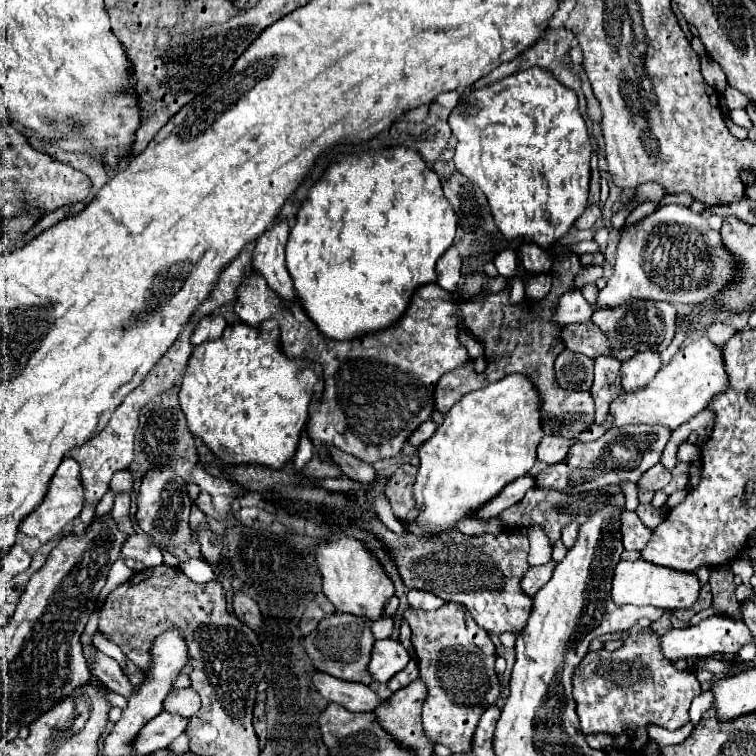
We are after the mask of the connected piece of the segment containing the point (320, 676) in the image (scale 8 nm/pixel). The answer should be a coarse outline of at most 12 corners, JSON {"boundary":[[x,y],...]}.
{"boundary":[[322,671],[312,683],[324,699],[350,711],[374,711],[382,703],[368,685]]}

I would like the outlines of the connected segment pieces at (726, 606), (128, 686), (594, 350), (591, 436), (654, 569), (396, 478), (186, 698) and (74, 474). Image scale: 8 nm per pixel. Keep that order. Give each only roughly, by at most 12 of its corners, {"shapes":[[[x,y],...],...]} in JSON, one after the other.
{"shapes":[[[712,569],[712,607],[732,619],[740,617],[732,571]],[[96,653],[94,675],[112,691],[128,697],[134,685],[118,661]],[[592,323],[562,331],[566,349],[588,357],[610,353],[607,337]],[[608,413],[604,425],[592,425],[580,435],[580,441],[594,441],[612,427]],[[620,561],[614,569],[616,605],[692,607],[696,573]],[[402,465],[386,485],[394,515],[414,509],[416,467]],[[192,687],[176,689],[166,697],[164,709],[192,717],[200,697]],[[64,457],[20,531],[52,541],[80,515],[80,465]]]}

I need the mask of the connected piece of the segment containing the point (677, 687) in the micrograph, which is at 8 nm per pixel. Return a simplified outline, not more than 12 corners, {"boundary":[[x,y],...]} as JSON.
{"boundary":[[654,631],[588,651],[574,673],[584,735],[678,729],[700,683]]}

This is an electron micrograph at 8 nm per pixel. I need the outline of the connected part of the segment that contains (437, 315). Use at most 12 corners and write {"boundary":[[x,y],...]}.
{"boundary":[[250,273],[234,311],[274,319],[324,371],[306,433],[364,463],[398,457],[470,361],[460,299],[422,285],[398,325],[318,335]]}

